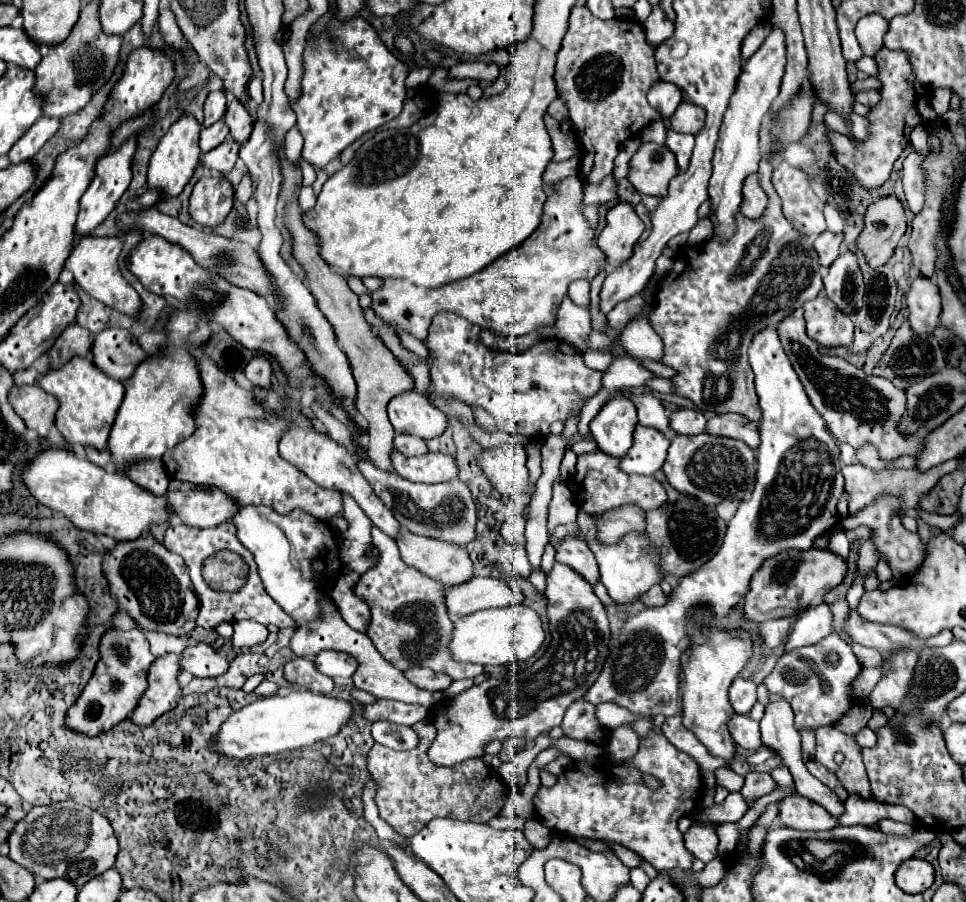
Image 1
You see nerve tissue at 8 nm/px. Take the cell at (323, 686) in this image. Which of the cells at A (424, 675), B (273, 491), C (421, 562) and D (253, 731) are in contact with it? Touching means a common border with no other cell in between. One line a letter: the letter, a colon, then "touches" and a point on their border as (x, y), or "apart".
A: apart
B: apart
C: apart
D: touches (311, 690)

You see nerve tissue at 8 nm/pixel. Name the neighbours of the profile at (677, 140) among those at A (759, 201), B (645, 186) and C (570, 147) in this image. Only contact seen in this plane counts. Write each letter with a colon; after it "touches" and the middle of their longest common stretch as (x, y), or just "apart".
A: apart
B: touches (674, 156)
C: apart

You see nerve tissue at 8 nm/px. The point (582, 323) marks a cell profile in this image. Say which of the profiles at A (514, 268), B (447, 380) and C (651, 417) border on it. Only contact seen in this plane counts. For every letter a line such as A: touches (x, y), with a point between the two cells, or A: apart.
A: touches (558, 311)
B: touches (569, 344)
C: apart

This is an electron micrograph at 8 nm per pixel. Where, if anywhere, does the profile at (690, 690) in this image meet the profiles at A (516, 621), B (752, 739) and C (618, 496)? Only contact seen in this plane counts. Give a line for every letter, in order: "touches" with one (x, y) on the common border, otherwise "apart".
A: apart
B: touches (729, 730)
C: apart

